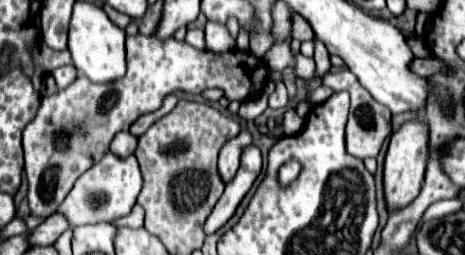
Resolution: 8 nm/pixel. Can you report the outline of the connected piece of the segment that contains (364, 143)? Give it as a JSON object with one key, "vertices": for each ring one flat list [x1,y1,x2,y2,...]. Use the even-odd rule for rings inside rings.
{"vertices":[[349,68,337,70,337,72,329,72,325,76,321,76,323,84,333,88,333,90,347,90,351,94,351,114,349,114,349,122,347,122,347,154,365,160,365,158,377,158,385,138,391,134,391,112,377,104,373,100,373,96,369,96,369,92,359,84,357,76,353,76,353,72]]}

